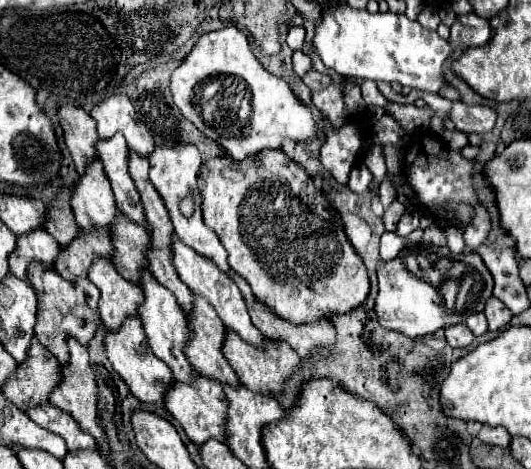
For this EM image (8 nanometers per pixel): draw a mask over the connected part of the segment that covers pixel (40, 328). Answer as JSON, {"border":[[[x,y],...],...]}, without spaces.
{"border":[[[41,261],[29,263],[27,277],[37,293],[35,335],[39,337],[41,345],[47,345],[47,349],[57,357],[57,361],[69,361],[69,347],[65,345],[67,337],[75,337],[77,341],[87,345],[101,323],[101,315],[97,309],[99,289],[87,277],[77,277],[73,281],[67,281],[55,269],[41,265]]]}

